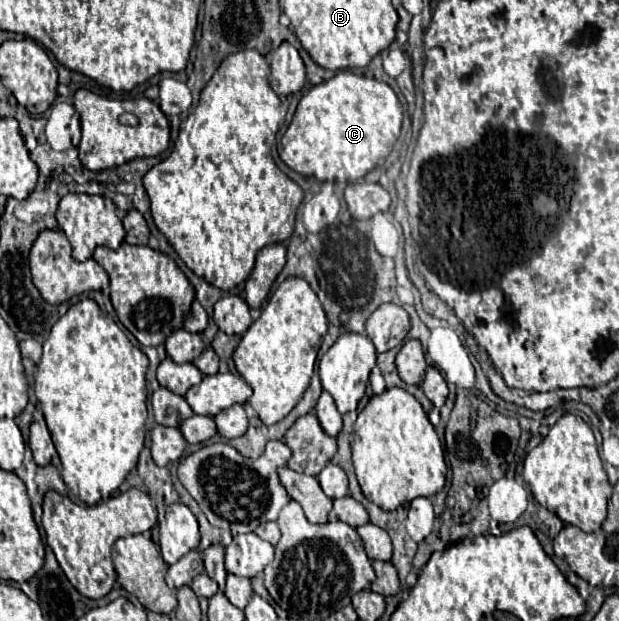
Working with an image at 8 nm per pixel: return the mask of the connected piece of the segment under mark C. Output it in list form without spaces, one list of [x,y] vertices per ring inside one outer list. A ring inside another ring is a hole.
[[[349,70],[313,86],[299,102],[297,112],[281,138],[281,160],[303,176],[339,182],[363,178],[385,158],[401,132],[401,104],[389,84],[357,76]]]

